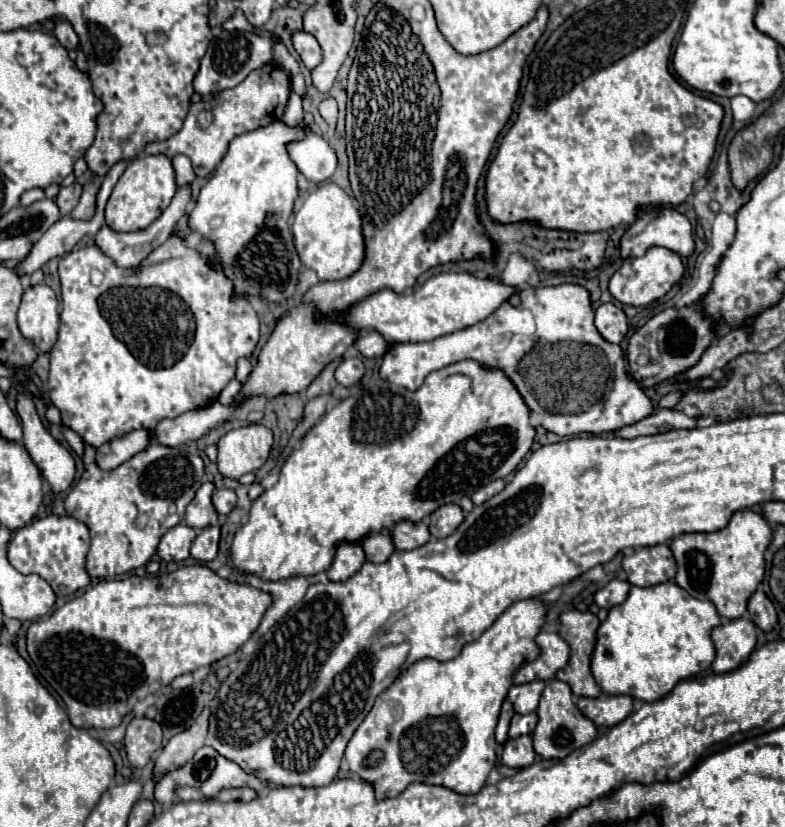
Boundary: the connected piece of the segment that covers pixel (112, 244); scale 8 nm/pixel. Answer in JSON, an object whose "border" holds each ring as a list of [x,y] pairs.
{"border":[[[183,186],[183,188],[177,190],[177,194],[173,196],[171,204],[163,210],[163,214],[161,214],[149,228],[139,230],[139,232],[127,232],[127,234],[123,234],[123,232],[115,232],[115,230],[111,230],[107,224],[103,224],[101,230],[99,230],[99,236],[95,234],[95,244],[97,244],[97,240],[99,240],[99,248],[101,248],[107,256],[111,256],[119,266],[123,266],[123,268],[139,266],[139,262],[141,262],[153,248],[157,248],[159,244],[163,244],[163,242],[167,240],[167,236],[173,232],[177,220],[179,220],[179,218],[185,214],[185,210],[189,208],[189,202],[191,202],[191,198],[189,198],[189,186]]]}

